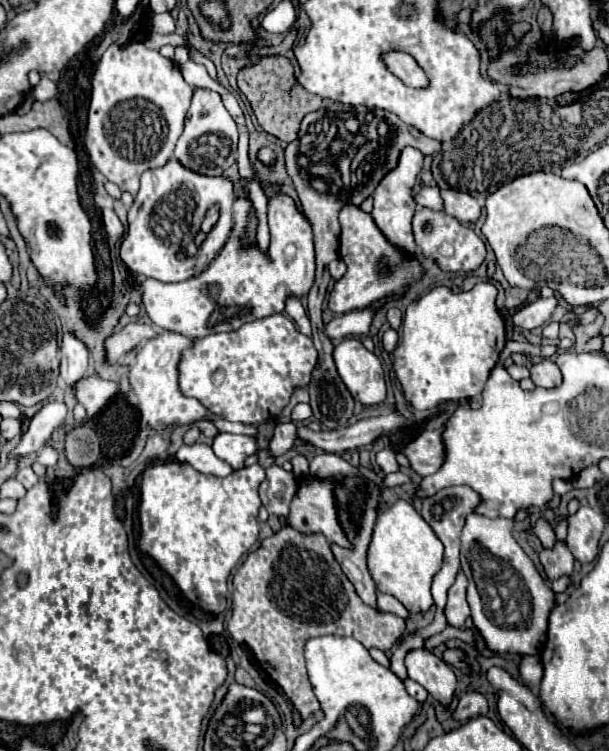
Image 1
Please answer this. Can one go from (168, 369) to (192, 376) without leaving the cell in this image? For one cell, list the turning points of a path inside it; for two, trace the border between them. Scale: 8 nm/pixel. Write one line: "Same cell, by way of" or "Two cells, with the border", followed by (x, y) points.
Two cells, with the border (193, 341), (192, 348), (187, 349), (182, 354), (182, 361), (179, 365), (180, 390), (186, 396), (196, 398), (207, 409), (230, 422), (256, 425)

